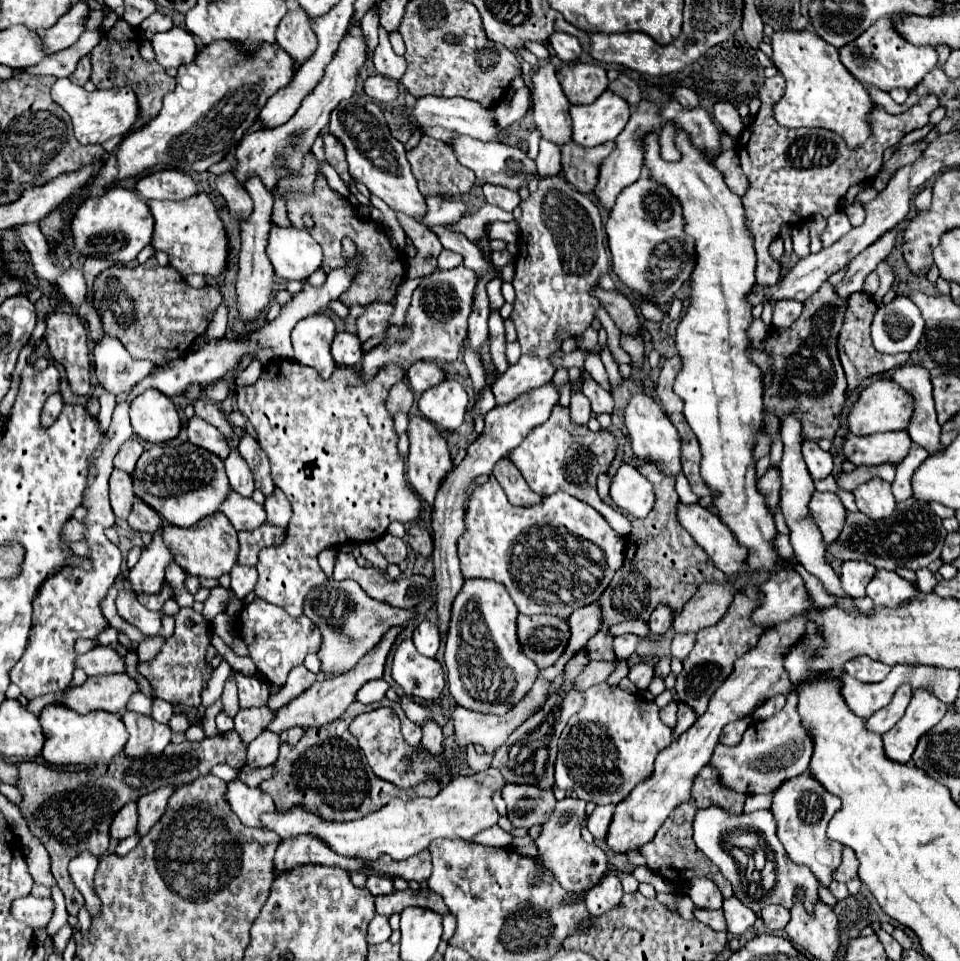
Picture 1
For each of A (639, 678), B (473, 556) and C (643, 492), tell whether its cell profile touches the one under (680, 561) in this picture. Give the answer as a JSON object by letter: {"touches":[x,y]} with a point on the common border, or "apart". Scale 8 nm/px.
{"A":"apart","B":{"touches":[616,569]},"C":{"touches":[653,504]}}

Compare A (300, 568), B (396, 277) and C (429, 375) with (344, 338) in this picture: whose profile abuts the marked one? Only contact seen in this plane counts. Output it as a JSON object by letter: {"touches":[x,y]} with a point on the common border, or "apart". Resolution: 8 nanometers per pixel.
{"A":{"touches":[347,365]},"B":"apart","C":"apart"}

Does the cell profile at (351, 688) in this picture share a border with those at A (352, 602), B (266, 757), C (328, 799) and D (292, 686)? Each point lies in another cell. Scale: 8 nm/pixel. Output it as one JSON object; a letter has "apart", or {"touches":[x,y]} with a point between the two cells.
{"A":{"touches":[365,654]},"B":{"touches":[273,731]},"C":{"touches":[331,721]},"D":{"touches":[300,693]}}

